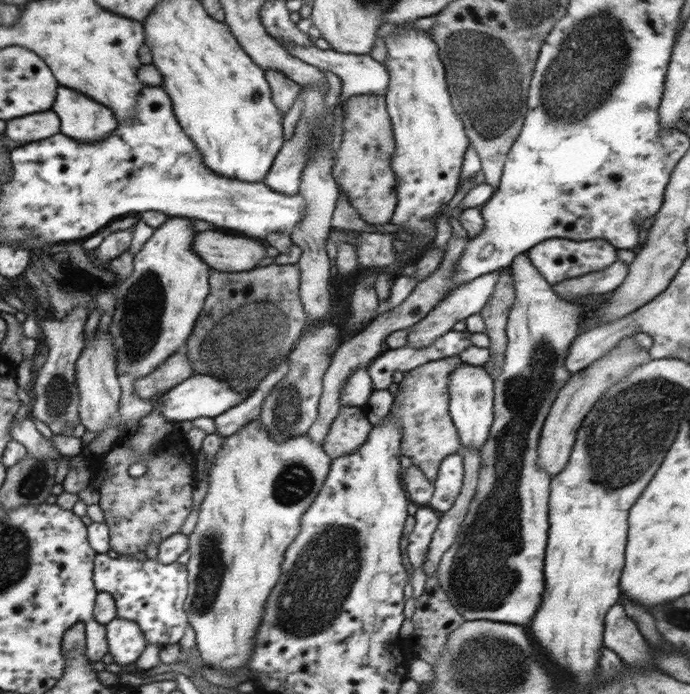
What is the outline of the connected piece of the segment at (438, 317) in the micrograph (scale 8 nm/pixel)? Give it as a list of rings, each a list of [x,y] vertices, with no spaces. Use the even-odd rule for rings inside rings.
[[[494,271],[478,278],[466,281],[466,283],[456,287],[450,291],[429,314],[419,323],[408,327],[407,346],[416,348],[416,350],[424,350],[428,348],[438,336],[442,336],[447,331],[452,331],[456,322],[466,320],[472,314],[480,313],[484,305],[490,299],[490,295],[494,293],[494,285],[500,277],[499,271]]]

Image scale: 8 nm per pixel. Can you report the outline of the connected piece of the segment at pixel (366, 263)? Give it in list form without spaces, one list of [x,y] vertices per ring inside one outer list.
[[[356,232],[356,238],[348,241],[356,247],[358,263],[363,267],[385,267],[394,263],[396,254],[394,250],[395,240],[379,232]]]

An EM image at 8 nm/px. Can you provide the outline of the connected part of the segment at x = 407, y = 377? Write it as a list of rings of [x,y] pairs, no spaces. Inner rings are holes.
[[[459,355],[428,361],[412,370],[405,371],[400,383],[402,391],[393,400],[391,408],[394,420],[402,428],[400,452],[412,459],[416,465],[434,483],[440,462],[450,454],[460,453],[460,437],[449,414],[448,377],[460,365]]]

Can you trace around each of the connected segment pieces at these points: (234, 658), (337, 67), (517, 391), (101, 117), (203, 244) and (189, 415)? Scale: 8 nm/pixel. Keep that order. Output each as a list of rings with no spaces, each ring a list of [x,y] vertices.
[[[259,419],[223,438],[220,450],[212,460],[208,493],[200,504],[198,523],[187,545],[192,556],[186,565],[189,590],[184,610],[195,630],[197,652],[204,666],[236,674],[251,660],[257,646],[256,630],[262,622],[266,600],[282,574],[285,551],[300,533],[302,516],[318,496],[331,460],[322,444],[312,442],[307,434],[276,442]]]
[[[276,38],[277,42],[281,46],[285,46],[287,52],[310,64],[316,66],[324,74],[334,74],[338,76],[341,81],[341,94],[339,96],[338,104],[344,108],[350,97],[355,95],[375,95],[385,96],[388,93],[388,82],[390,82],[389,71],[383,66],[382,63],[376,62],[370,55],[354,55],[343,54],[335,52],[334,50],[320,50],[320,48],[314,47],[300,47],[295,46],[293,43],[284,43]]]
[[[522,252],[514,258],[511,264],[512,281],[514,281],[514,304],[510,309],[509,318],[506,324],[506,338],[508,344],[506,344],[506,352],[504,352],[504,366],[502,366],[502,372],[500,376],[496,376],[493,379],[494,383],[494,416],[493,423],[490,429],[490,435],[485,440],[484,445],[481,448],[482,464],[480,464],[480,470],[478,472],[478,484],[474,498],[471,500],[468,513],[464,517],[463,524],[460,526],[456,541],[448,551],[442,556],[440,562],[438,562],[437,578],[441,583],[443,592],[448,595],[452,606],[456,607],[458,613],[464,617],[466,621],[472,620],[490,620],[494,622],[502,622],[508,624],[524,625],[528,626],[532,623],[532,617],[536,615],[540,603],[542,603],[542,593],[544,593],[544,560],[545,551],[547,548],[547,539],[549,532],[549,498],[550,498],[550,473],[546,473],[544,469],[538,467],[538,440],[540,439],[540,432],[552,403],[558,391],[566,385],[566,381],[570,379],[571,373],[566,370],[566,355],[568,355],[568,349],[570,349],[570,343],[576,338],[579,333],[579,324],[588,315],[589,310],[586,307],[578,308],[578,305],[574,306],[574,303],[564,300],[562,297],[556,294],[556,291],[552,289],[551,284],[538,272],[538,269],[528,258],[528,252]]]
[[[66,86],[58,87],[51,110],[58,114],[60,132],[84,144],[94,144],[108,138],[118,126],[118,120],[110,108]]]
[[[213,229],[196,232],[192,239],[192,250],[212,270],[222,272],[252,270],[266,257],[266,244],[263,241]]]
[[[193,374],[190,378],[184,379],[180,384],[167,390],[158,400],[158,410],[164,416],[164,420],[173,424],[175,422],[186,422],[186,420],[196,420],[196,418],[215,418],[222,412],[240,404],[248,396],[250,392],[242,390],[236,392],[234,388],[230,388],[228,382],[214,378],[210,374]]]

